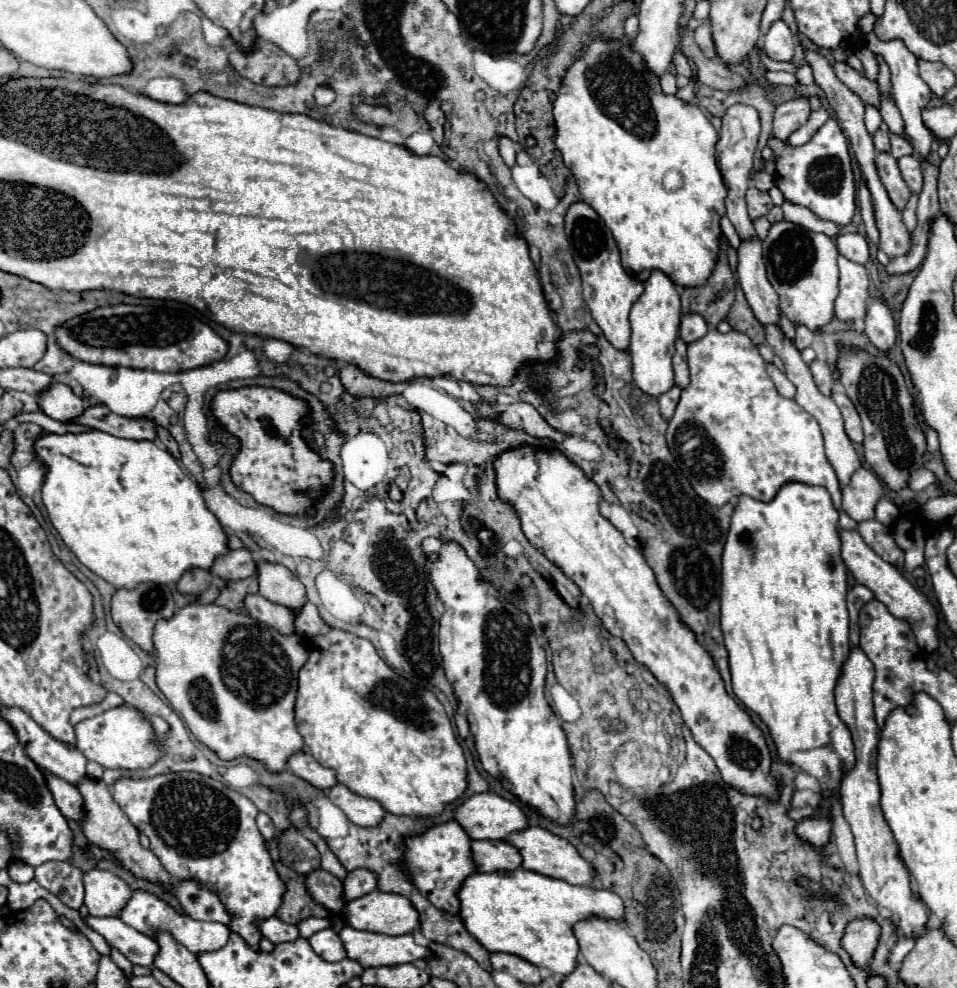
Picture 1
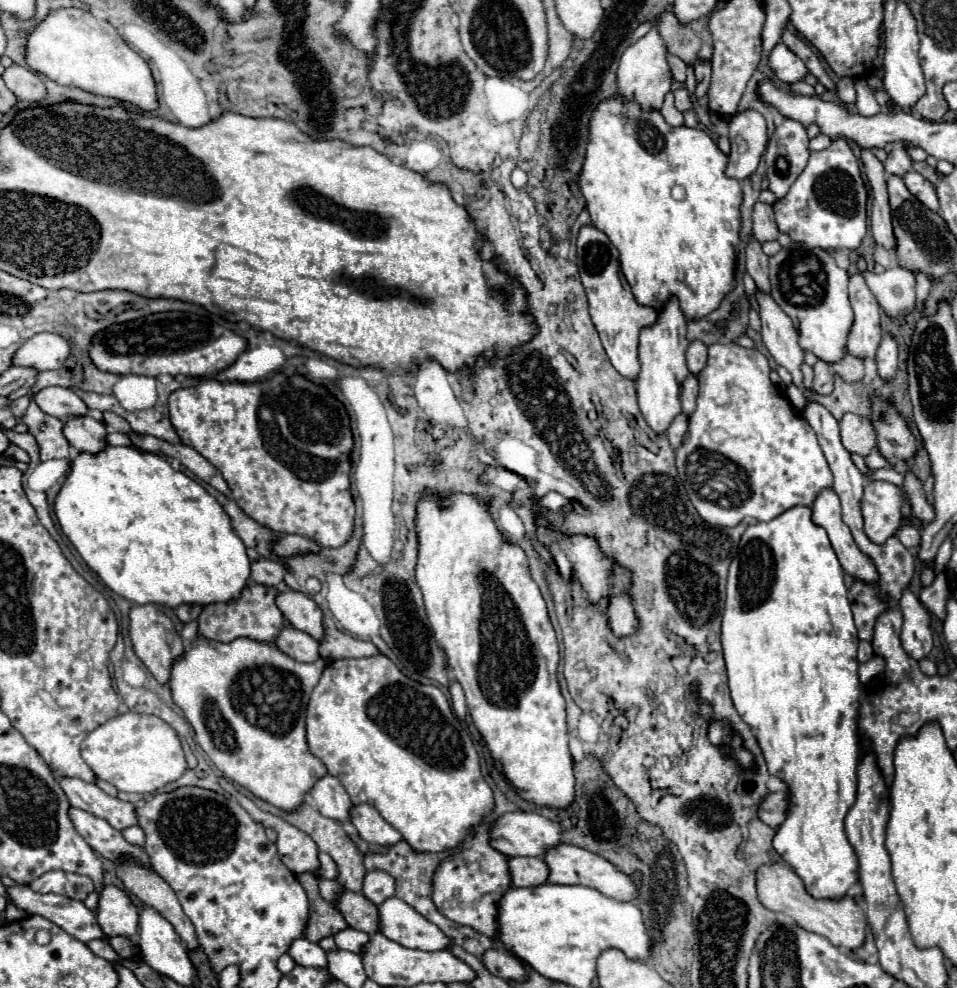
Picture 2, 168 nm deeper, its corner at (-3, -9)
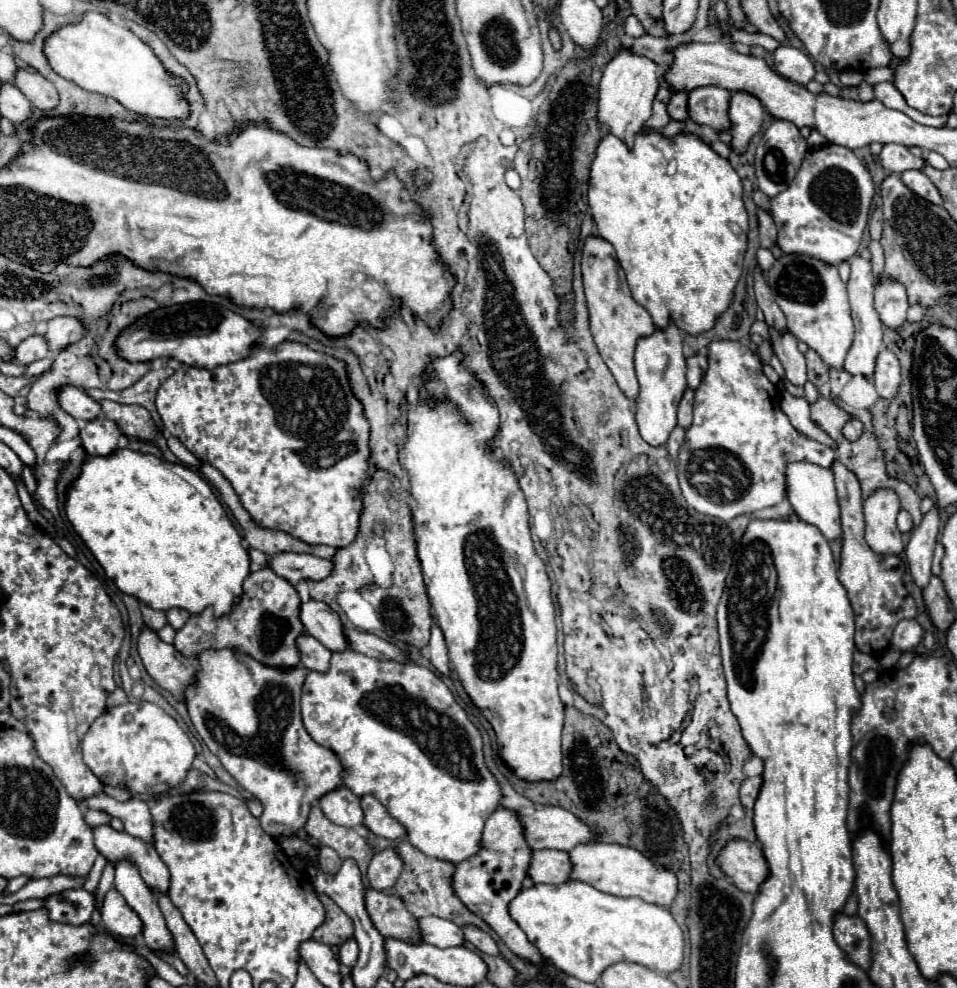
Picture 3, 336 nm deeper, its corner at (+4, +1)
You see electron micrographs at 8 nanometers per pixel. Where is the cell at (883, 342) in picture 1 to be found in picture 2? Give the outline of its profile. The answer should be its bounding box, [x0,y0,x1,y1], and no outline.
[876,334,898,380]

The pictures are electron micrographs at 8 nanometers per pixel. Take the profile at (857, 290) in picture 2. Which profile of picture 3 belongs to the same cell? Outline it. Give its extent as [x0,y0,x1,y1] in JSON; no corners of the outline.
[843,256,885,378]

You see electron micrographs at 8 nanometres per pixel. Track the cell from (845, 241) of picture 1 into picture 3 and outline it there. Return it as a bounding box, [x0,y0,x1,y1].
[875,278,909,330]

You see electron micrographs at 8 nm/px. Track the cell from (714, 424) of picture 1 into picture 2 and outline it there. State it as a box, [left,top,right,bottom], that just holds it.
[676,342,832,526]

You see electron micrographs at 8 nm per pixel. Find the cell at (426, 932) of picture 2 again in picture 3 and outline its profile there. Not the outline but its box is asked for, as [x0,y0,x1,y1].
[419,916,463,948]

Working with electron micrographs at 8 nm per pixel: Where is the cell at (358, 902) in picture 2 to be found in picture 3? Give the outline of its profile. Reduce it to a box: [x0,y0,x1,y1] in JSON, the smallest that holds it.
[365,890,421,944]

